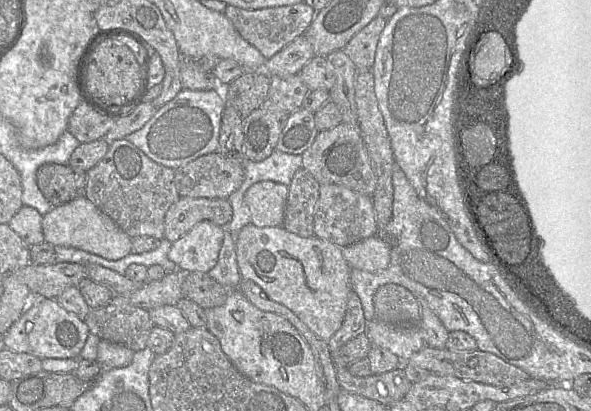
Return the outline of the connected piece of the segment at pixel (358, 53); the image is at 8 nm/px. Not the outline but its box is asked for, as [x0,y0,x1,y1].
[342,16,387,69]

